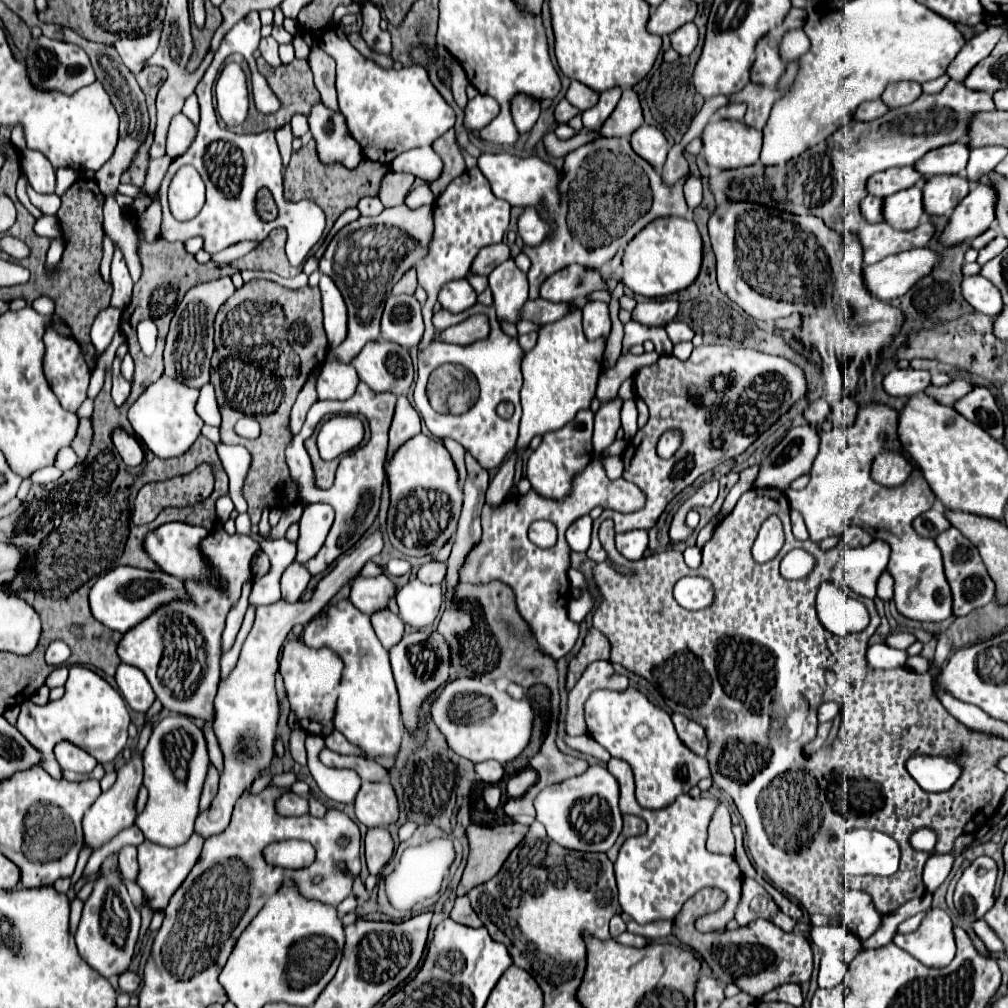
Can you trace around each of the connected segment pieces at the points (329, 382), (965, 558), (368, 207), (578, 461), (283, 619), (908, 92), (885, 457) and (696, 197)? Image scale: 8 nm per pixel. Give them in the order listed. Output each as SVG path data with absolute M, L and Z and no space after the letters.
M326 362L316 380L316 390L320 400L346 400L356 392L358 374L352 364Z
M950 526L946 532L938 534L936 538L938 548L942 550L942 558L944 558L944 574L946 580L950 584L952 590L952 616L966 616L976 608L986 606L988 602L994 600L994 582L986 572L986 566L976 550L976 546L962 536L954 526Z
M362 198L358 202L358 210L364 216L376 216L376 214L380 214L384 210L384 206L382 206L382 202L378 198Z
M580 410L574 422L568 422L562 430L542 436L540 446L532 452L526 464L526 478L538 494L554 500L564 498L570 492L572 476L582 472L592 462L592 420L592 410Z
M374 532L372 536L366 538L366 542L360 542L358 548L346 556L342 556L336 566L324 576L318 580L316 584L316 590L310 598L310 602L296 602L296 604L286 604L284 600L272 604L272 606L260 606L256 608L256 618L254 618L254 624L252 624L252 630L248 634L248 638L244 640L244 646L242 646L242 652L240 652L240 658L238 658L238 664L236 668L228 674L228 678L220 678L220 684L218 684L218 694L214 698L214 734L218 738L218 744L220 744L220 750L222 750L222 756L224 756L224 770L220 772L220 784L218 784L218 796L214 798L214 802L210 804L208 810L200 812L198 818L196 818L196 832L204 838L210 838L218 832L222 832L226 828L226 824L230 822L230 816L232 816L232 808L236 804L236 800L242 796L242 792L262 774L270 768L272 764L272 758L274 758L274 740L276 740L276 726L278 726L278 700L276 700L276 692L274 692L274 672L278 668L278 656L280 656L280 650L284 646L284 640L288 636L288 632L292 630L294 624L306 624L310 622L316 614L320 614L320 610L332 600L332 596L338 594L338 590L346 584L352 584L352 580L360 574L360 570L364 568L364 564L368 560L372 560L376 554L380 554L382 550L382 534L380 532Z
M896 82L886 88L882 94L882 102L886 102L888 108L900 108L910 102L914 102L922 94L920 84L916 82Z
M894 452L878 454L872 464L872 478L874 482L882 486L900 486L904 484L912 474L912 466L904 456L898 456Z
M690 176L684 184L684 198L690 210L694 210L702 202L702 182L696 176Z

